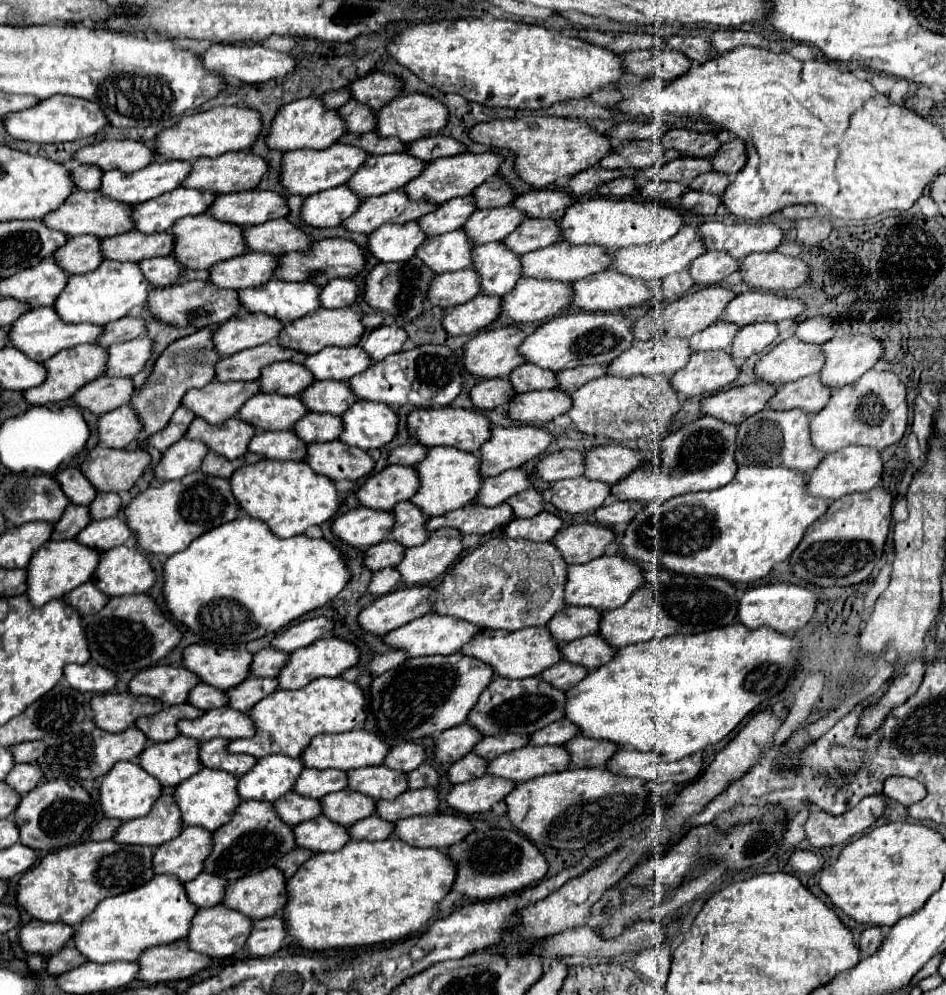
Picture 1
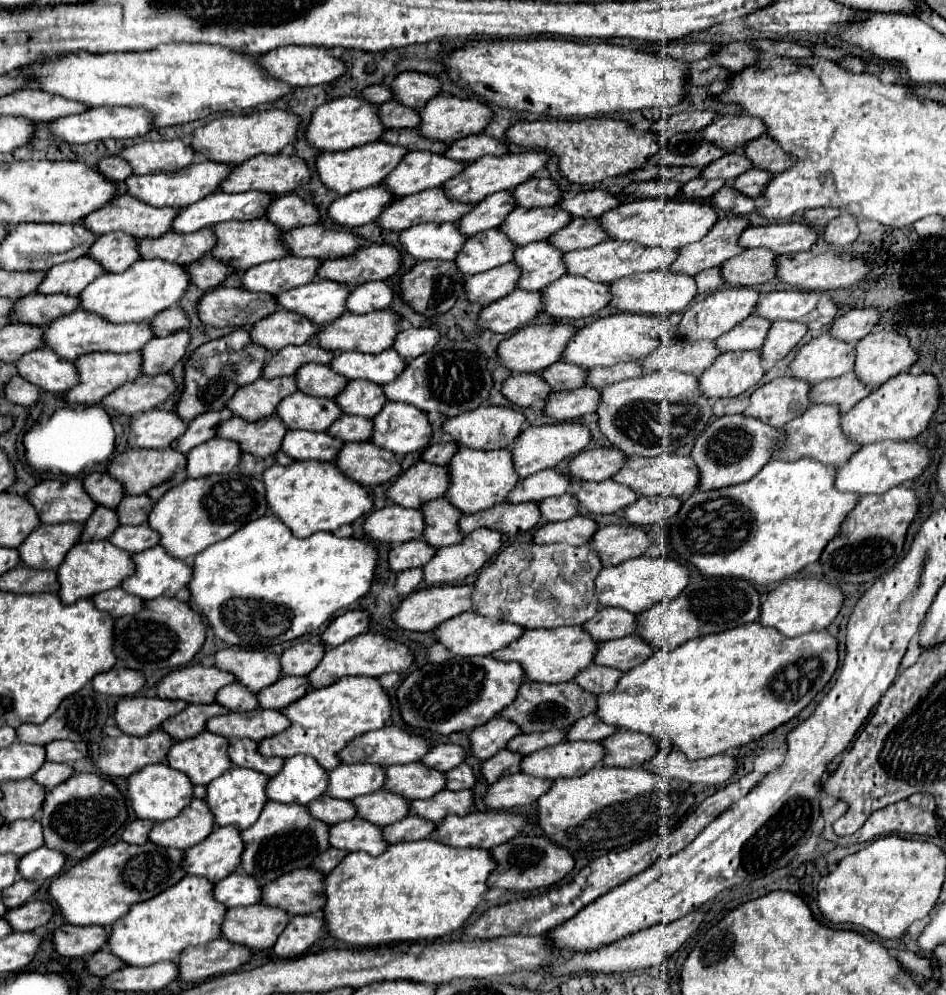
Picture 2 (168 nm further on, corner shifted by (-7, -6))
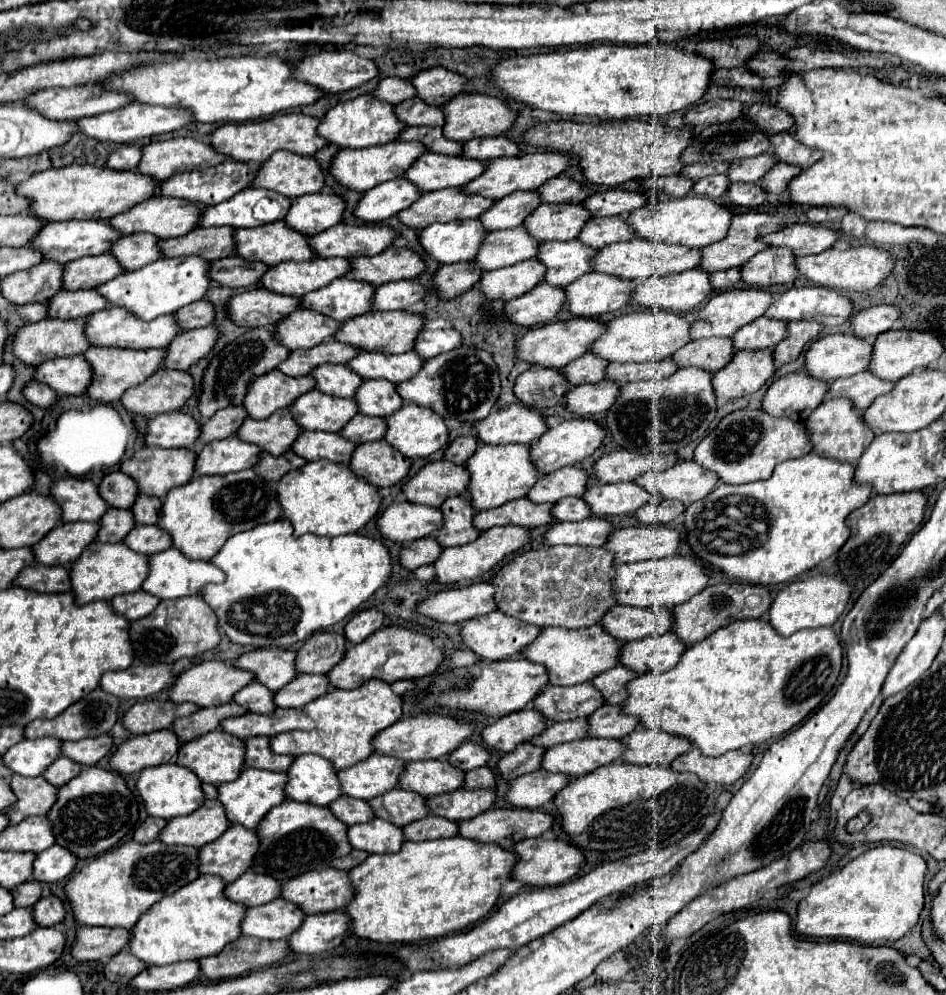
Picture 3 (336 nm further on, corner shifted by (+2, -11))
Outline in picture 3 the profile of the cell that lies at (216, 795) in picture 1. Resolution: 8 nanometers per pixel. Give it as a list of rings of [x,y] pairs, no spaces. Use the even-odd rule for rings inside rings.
[[[244,768],[234,782],[220,784],[218,786],[218,800],[224,806],[228,822],[230,824],[242,824],[248,830],[254,830],[258,826],[258,820],[272,806],[278,806],[284,800],[284,780],[286,780],[286,774],[282,774],[282,772]]]

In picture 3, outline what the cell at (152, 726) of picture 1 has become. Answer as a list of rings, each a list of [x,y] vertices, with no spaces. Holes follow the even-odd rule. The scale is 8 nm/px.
[[[236,702],[220,704],[220,706],[210,706],[210,708],[198,708],[194,714],[186,718],[176,718],[172,724],[172,732],[176,732],[180,744],[190,742],[192,738],[204,736],[212,730],[218,728],[220,720],[232,718],[232,716],[242,716],[246,708],[240,708]]]

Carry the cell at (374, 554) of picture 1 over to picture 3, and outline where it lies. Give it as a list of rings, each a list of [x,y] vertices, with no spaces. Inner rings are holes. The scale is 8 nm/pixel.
[[[420,538],[412,544],[402,546],[400,550],[400,566],[404,570],[416,570],[420,566],[428,566],[432,564],[442,552],[442,546],[432,538]]]

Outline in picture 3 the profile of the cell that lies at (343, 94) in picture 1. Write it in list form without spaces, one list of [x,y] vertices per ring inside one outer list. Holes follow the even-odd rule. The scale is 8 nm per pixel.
[[[384,78],[378,82],[376,90],[370,92],[374,98],[384,100],[388,104],[400,104],[408,98],[414,96],[414,88],[410,84],[410,80],[402,80],[402,78]]]

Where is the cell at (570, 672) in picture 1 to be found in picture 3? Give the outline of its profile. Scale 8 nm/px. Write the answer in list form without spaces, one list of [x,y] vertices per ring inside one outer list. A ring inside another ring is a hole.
[[[618,664],[618,666],[598,674],[596,678],[592,678],[590,684],[600,690],[606,704],[622,704],[626,700],[626,684],[634,676],[636,674],[628,672],[628,668],[620,668],[620,664]]]

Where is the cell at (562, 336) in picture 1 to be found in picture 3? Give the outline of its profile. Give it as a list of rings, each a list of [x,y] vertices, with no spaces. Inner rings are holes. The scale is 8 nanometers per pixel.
[[[642,310],[612,318],[606,324],[606,332],[590,344],[590,352],[606,362],[648,362],[660,356],[670,358],[672,352],[688,344],[688,320],[684,316],[664,310]]]

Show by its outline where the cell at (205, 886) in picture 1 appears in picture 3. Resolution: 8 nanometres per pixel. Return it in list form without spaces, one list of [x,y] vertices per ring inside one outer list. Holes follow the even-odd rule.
[[[246,872],[238,880],[228,884],[224,888],[224,894],[228,900],[238,902],[242,906],[260,906],[264,902],[278,898],[280,884],[274,882],[270,876]]]

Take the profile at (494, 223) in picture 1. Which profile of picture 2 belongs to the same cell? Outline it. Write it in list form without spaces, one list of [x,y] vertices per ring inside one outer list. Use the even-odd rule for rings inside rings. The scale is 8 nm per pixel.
[[[517,207],[499,229],[505,231],[517,245],[525,245],[549,239],[571,219],[573,217],[561,207]]]

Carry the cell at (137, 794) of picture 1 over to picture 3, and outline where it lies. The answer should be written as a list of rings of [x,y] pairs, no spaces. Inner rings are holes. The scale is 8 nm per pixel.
[[[162,764],[154,768],[144,768],[140,772],[136,788],[138,788],[140,798],[144,800],[148,816],[156,816],[164,820],[192,814],[204,802],[204,794],[202,794],[200,780],[196,778],[196,774],[188,772],[188,768],[182,768],[178,764]]]

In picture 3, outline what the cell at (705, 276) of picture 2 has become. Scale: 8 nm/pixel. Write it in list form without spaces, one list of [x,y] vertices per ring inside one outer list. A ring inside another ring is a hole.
[[[730,268],[730,270],[724,270],[724,272],[712,272],[710,284],[712,284],[712,290],[728,290],[732,286],[738,286],[740,284],[738,268]]]

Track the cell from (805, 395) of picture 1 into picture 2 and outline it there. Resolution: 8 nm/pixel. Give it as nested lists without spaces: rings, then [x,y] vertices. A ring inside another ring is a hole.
[[[855,373],[841,375],[837,379],[827,379],[811,387],[809,399],[813,403],[837,403],[841,407],[841,413],[851,411],[861,399],[865,399],[873,387],[867,387],[857,379]]]

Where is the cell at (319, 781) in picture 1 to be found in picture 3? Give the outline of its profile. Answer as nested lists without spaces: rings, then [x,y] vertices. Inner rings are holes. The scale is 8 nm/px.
[[[372,754],[352,768],[340,770],[338,780],[342,794],[350,798],[370,800],[398,786],[398,776],[404,768],[402,760]]]

